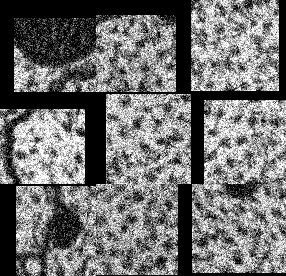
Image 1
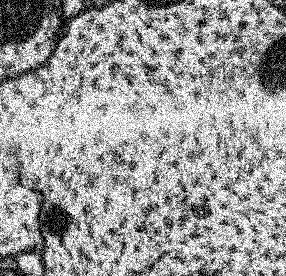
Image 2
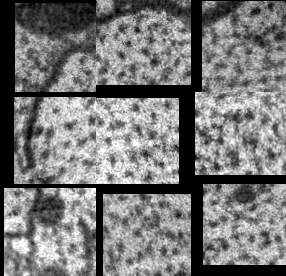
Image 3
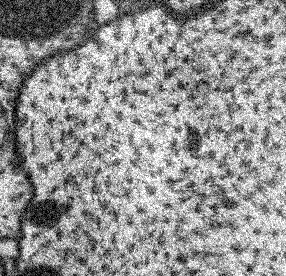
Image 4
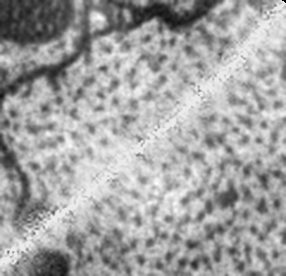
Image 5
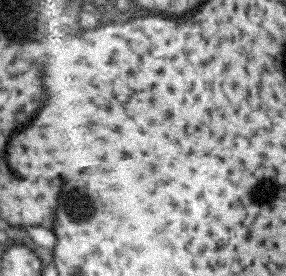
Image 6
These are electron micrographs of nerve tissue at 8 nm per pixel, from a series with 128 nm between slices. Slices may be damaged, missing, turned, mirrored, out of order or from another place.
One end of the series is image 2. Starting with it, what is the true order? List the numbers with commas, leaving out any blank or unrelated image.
2, 5, 4, 3, 1, 6

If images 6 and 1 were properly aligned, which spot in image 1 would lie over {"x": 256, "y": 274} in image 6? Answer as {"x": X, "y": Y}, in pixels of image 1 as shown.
{"x": 259, "y": 266}

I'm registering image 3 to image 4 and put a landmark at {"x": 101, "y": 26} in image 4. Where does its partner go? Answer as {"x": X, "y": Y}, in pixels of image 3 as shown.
{"x": 97, "y": 21}

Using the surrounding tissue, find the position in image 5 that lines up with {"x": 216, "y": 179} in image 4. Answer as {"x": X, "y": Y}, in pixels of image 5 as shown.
{"x": 230, "y": 167}

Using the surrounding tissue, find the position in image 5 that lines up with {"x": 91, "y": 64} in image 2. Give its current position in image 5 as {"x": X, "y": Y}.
{"x": 109, "y": 81}

